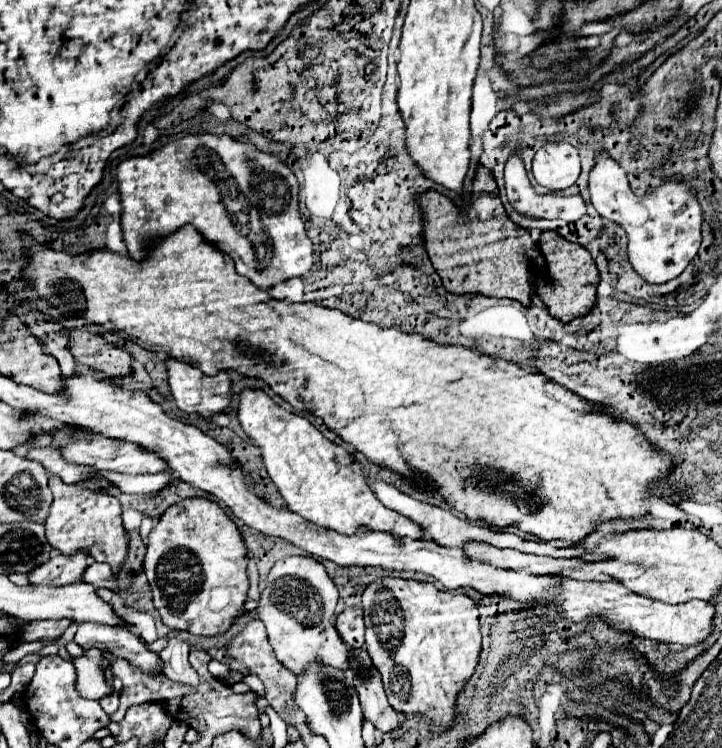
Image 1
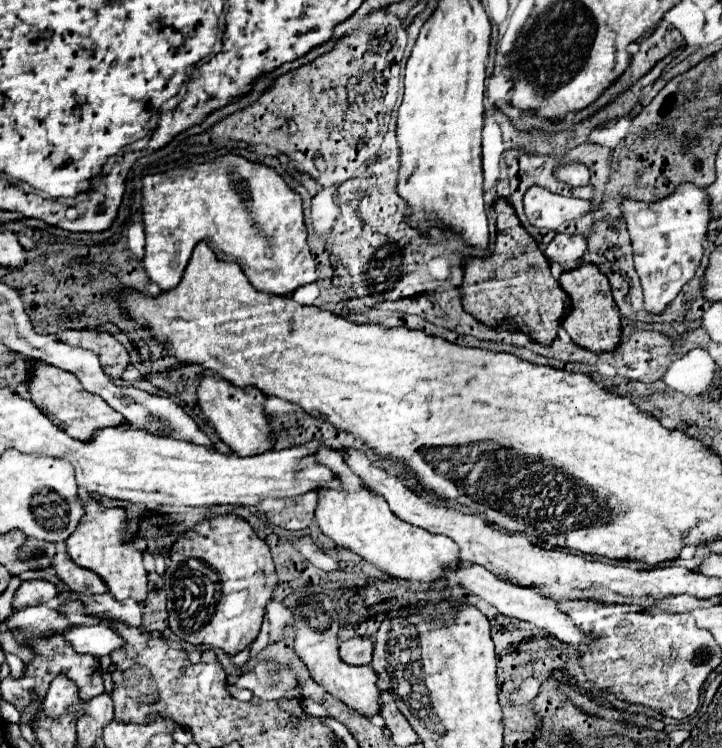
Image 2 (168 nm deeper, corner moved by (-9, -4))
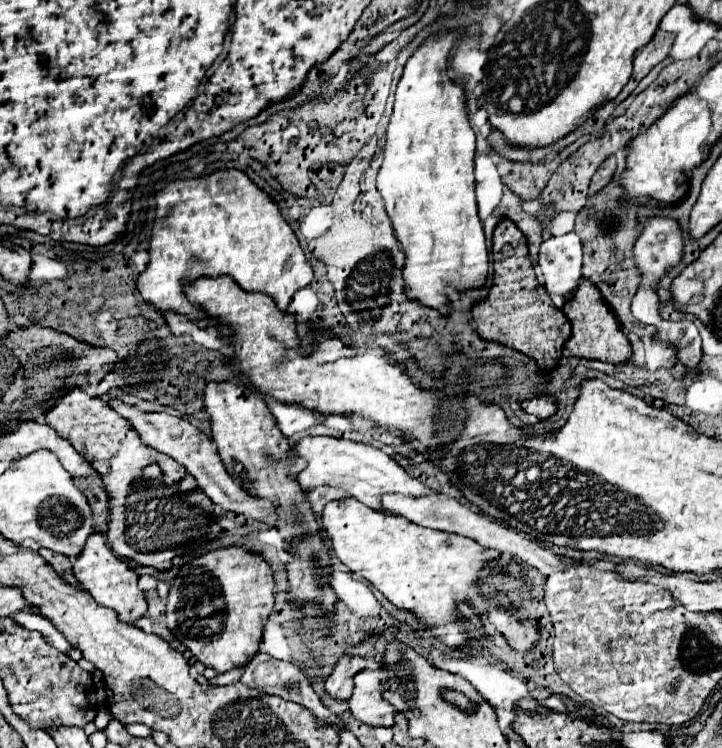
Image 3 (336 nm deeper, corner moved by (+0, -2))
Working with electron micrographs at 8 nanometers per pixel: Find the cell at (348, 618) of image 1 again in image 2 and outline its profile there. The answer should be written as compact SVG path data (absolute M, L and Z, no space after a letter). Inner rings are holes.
M350 638L340 642L340 658L352 666L364 666L372 662L372 640L370 638Z

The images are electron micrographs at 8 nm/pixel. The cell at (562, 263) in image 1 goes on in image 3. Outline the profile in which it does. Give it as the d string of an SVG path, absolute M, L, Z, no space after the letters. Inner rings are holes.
M583 278L581 284L575 288L575 294L571 294L571 298L565 300L563 312L571 322L571 338L565 342L565 348L571 356L593 358L611 364L621 364L631 356L631 344L627 336L621 332L617 318L605 304L603 296L599 294L599 288L593 282L587 282L587 278Z

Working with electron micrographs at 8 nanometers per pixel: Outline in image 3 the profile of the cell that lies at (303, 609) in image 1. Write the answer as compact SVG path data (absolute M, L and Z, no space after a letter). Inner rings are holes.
M361 670L353 678L355 688L349 698L349 708L353 718L367 726L393 726L393 714L397 712L387 700L383 700L381 692L385 690L387 676L383 670Z

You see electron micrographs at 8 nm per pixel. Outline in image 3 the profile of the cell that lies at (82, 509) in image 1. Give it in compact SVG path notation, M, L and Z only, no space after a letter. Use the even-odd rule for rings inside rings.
M93 532L87 538L81 554L77 554L73 558L73 572L75 572L75 578L81 582L81 586L85 590L89 590L89 594L95 598L95 602L99 602L99 606L117 610L119 620L133 622L145 614L147 600L145 600L145 594L137 586L137 574L133 568L127 566L125 560L121 560L113 554L113 550L107 544L105 534Z

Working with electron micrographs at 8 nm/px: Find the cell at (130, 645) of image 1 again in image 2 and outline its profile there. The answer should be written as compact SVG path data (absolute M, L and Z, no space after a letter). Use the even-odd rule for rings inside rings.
M104 622L94 624L94 626L72 626L66 632L62 632L68 644L80 654L92 654L92 656L104 656L110 654L112 650L120 648L124 640L116 636Z

